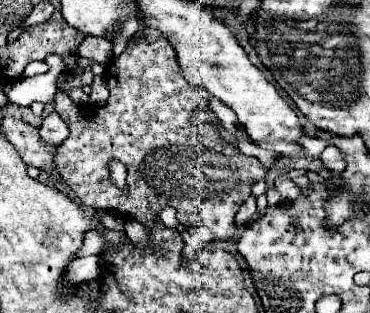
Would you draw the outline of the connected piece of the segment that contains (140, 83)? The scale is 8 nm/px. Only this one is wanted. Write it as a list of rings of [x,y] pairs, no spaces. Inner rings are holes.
[[[141,34],[127,44],[125,52],[119,58],[113,58],[107,64],[107,84],[111,96],[107,104],[95,106],[73,106],[73,100],[67,92],[59,90],[55,100],[55,110],[69,124],[69,138],[59,146],[55,164],[61,178],[67,186],[79,196],[85,206],[95,210],[113,210],[115,214],[129,216],[143,226],[151,228],[159,212],[167,206],[177,210],[177,220],[183,226],[207,226],[215,238],[231,238],[235,234],[233,218],[239,206],[251,196],[251,186],[257,180],[267,178],[267,168],[255,156],[245,156],[235,150],[235,146],[225,144],[221,136],[217,136],[217,126],[201,124],[193,126],[191,116],[199,108],[207,108],[209,94],[191,82],[187,82],[181,74],[181,66],[177,64],[177,54],[171,44],[165,40],[147,42]],[[119,160],[127,168],[127,188],[117,188],[109,178],[109,162]]]

